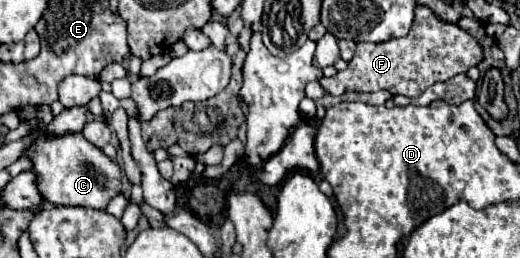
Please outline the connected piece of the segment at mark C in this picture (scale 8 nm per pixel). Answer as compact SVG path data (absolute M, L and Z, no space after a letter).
M42 128L30 132L32 144L26 150L26 158L32 162L36 174L36 186L44 200L56 206L84 206L104 210L110 198L120 194L120 168L100 148L90 144L82 134L52 136Z

